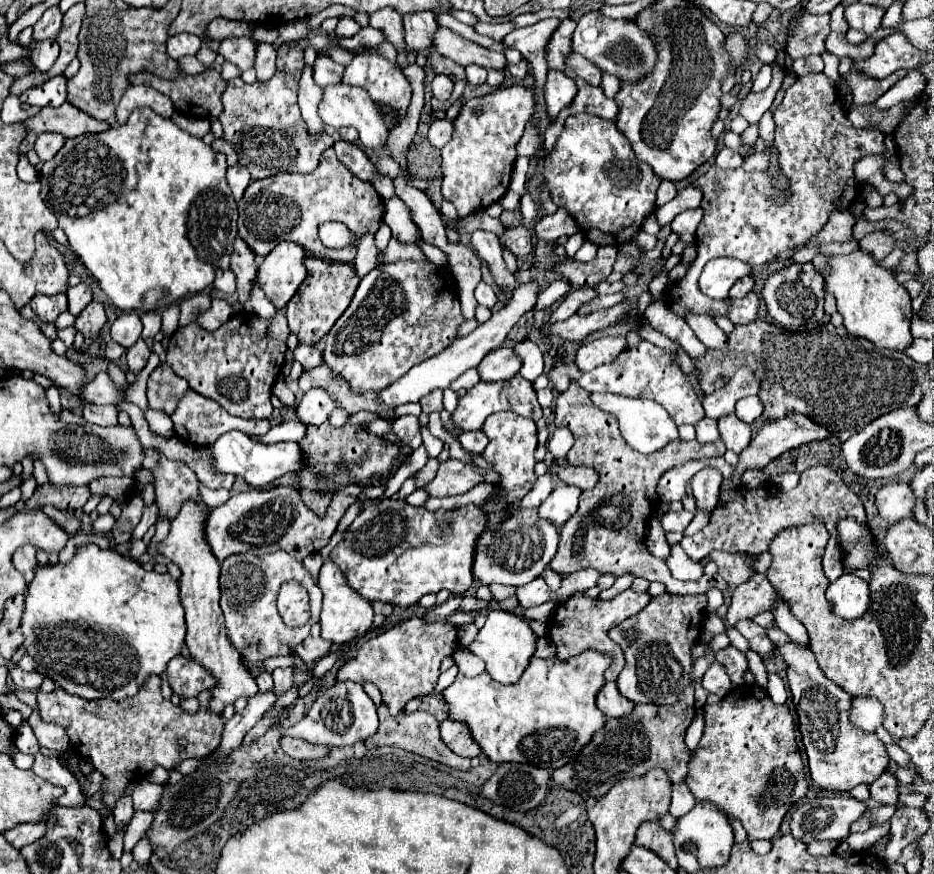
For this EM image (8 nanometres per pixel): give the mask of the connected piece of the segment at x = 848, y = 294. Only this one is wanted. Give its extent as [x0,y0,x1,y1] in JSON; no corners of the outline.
[812,249,910,351]

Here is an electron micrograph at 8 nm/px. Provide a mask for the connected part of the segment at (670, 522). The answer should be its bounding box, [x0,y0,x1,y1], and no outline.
[662,509,694,533]

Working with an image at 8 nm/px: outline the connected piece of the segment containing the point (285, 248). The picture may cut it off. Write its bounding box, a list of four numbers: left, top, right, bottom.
[258,243,306,309]

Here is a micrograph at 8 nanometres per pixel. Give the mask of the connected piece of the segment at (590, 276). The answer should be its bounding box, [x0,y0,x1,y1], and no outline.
[552,245,618,287]

